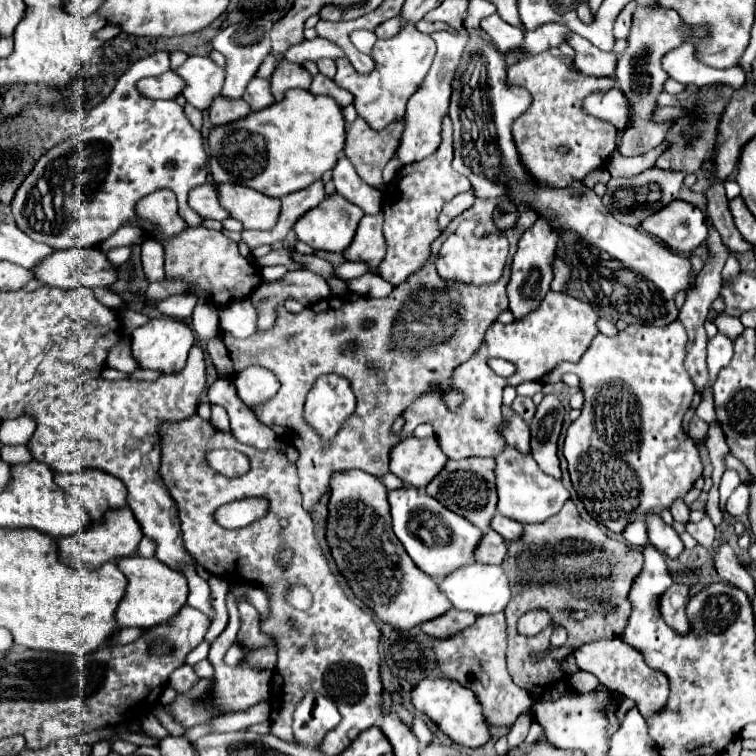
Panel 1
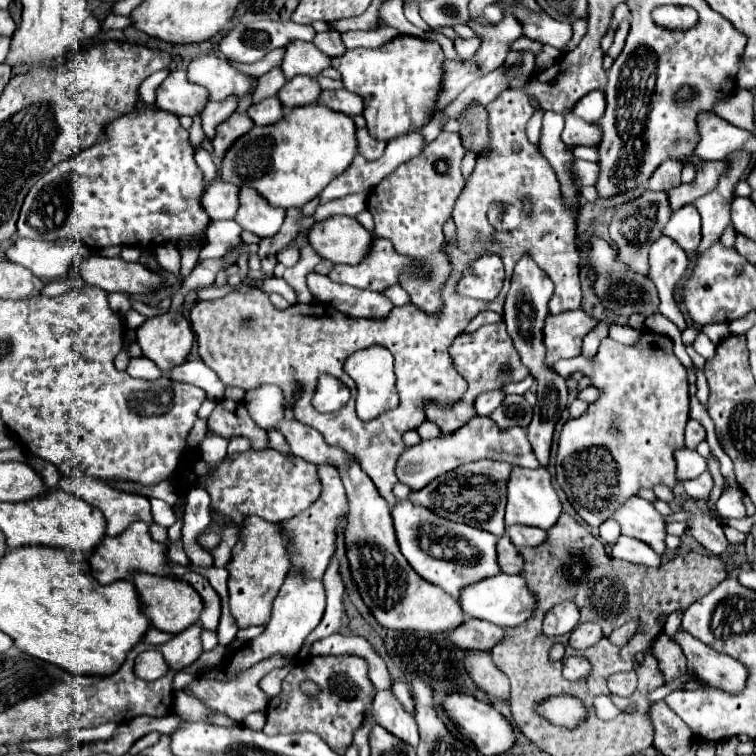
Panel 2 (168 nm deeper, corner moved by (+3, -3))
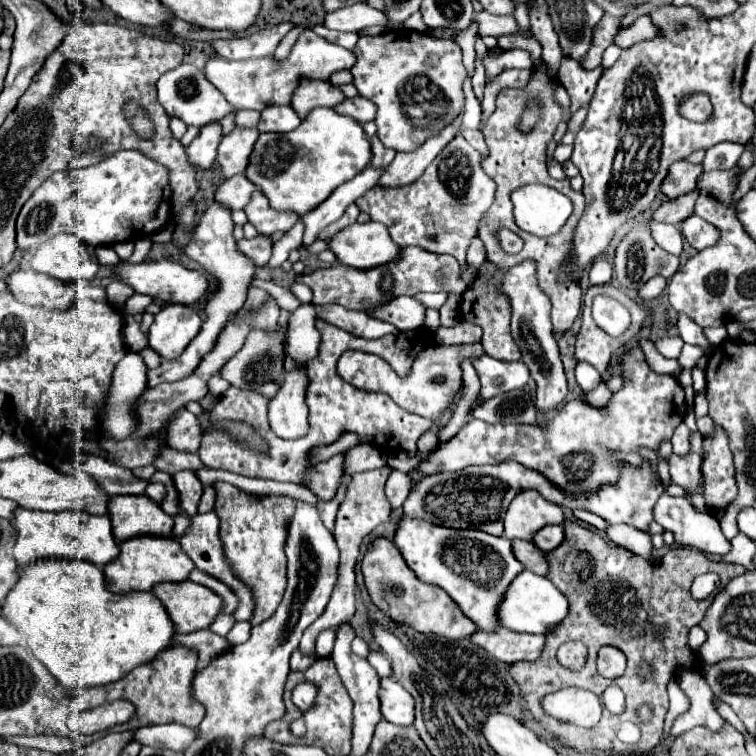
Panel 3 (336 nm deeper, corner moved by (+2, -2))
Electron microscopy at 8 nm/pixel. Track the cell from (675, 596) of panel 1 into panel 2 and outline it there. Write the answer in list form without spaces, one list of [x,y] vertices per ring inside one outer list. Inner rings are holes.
[[[678,629],[674,641],[682,645],[684,655],[688,657],[688,673],[700,683],[732,695],[744,689],[744,683],[748,681],[748,669],[738,659],[714,651],[684,629]]]

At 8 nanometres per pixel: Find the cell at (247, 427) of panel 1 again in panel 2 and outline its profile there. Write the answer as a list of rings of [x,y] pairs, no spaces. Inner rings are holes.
[[[234,437],[228,443],[228,455],[236,455],[236,453],[244,453],[251,448],[250,442],[245,437]]]

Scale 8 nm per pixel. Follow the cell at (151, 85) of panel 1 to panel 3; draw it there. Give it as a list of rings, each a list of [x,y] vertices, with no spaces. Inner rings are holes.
[[[181,64],[175,70],[165,72],[157,80],[157,98],[169,116],[177,116],[187,126],[197,126],[197,128],[209,122],[221,122],[229,112],[233,112],[229,102],[225,102],[225,96],[213,84],[209,84],[203,70],[197,70],[191,64]]]

